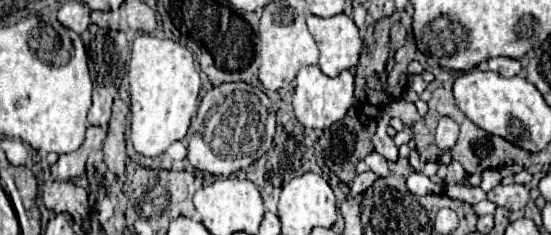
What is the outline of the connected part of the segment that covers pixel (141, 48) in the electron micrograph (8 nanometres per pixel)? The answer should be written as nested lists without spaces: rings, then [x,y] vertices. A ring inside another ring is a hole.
[[[141,34],[133,42],[129,62],[131,84],[131,142],[133,148],[149,158],[163,154],[175,140],[187,134],[191,116],[197,112],[197,96],[201,88],[199,72],[191,52],[169,40]]]

